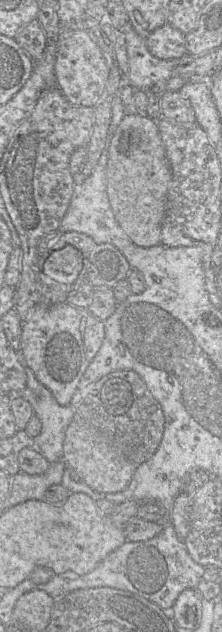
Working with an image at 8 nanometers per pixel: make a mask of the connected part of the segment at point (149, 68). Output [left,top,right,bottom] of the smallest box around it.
[122,22,178,90]

